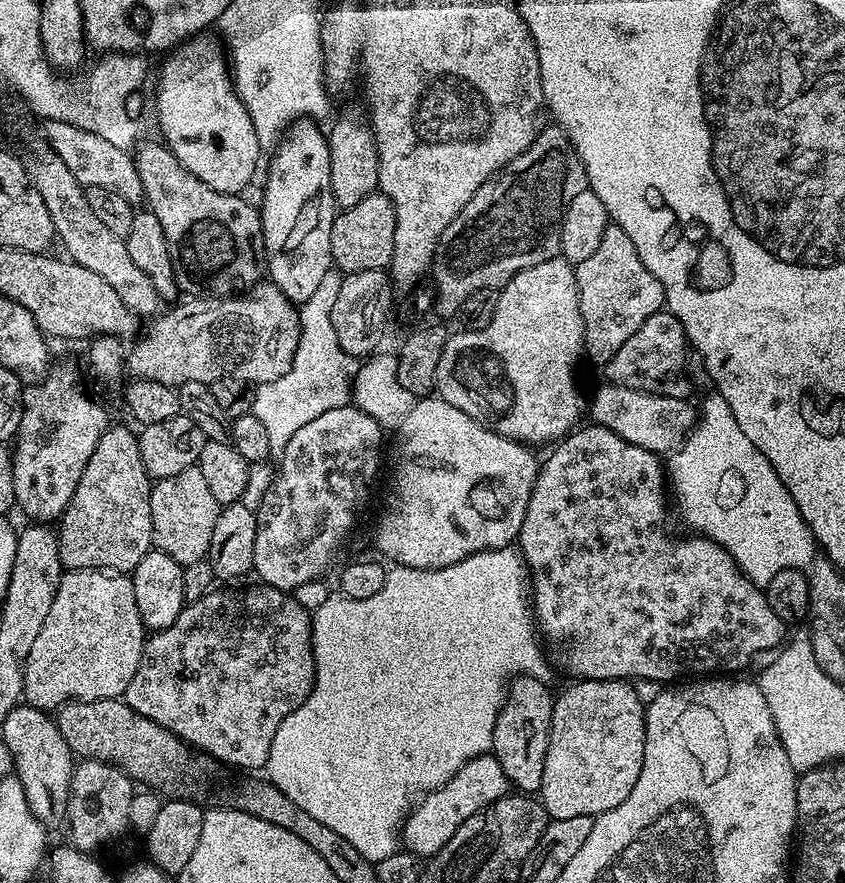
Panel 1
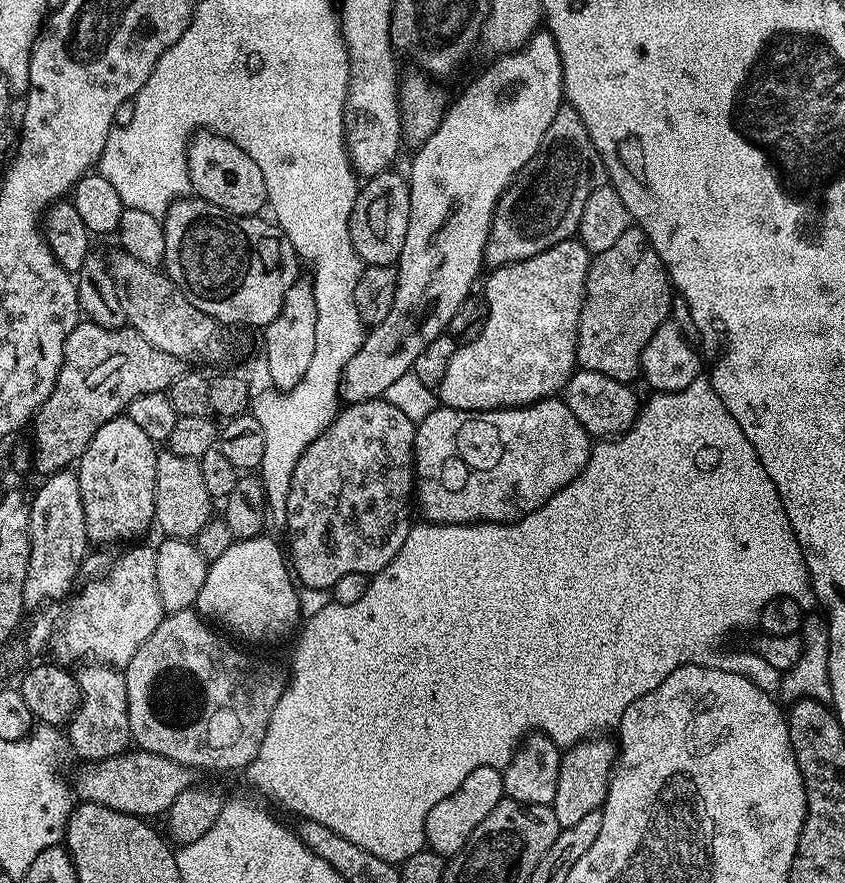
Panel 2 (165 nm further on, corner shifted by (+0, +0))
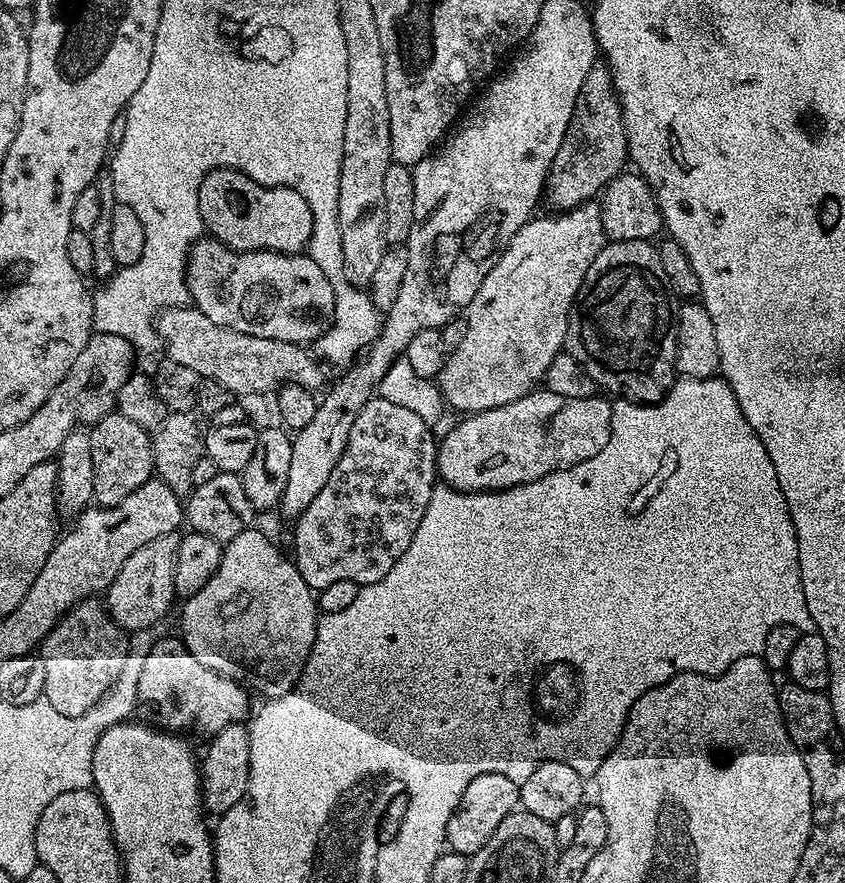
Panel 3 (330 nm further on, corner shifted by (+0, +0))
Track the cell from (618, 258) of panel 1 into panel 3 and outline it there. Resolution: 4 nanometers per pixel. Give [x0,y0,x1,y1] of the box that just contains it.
[564,240,678,404]

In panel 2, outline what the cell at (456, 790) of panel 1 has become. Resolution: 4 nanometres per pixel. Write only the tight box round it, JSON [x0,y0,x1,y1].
[424,766,505,858]

